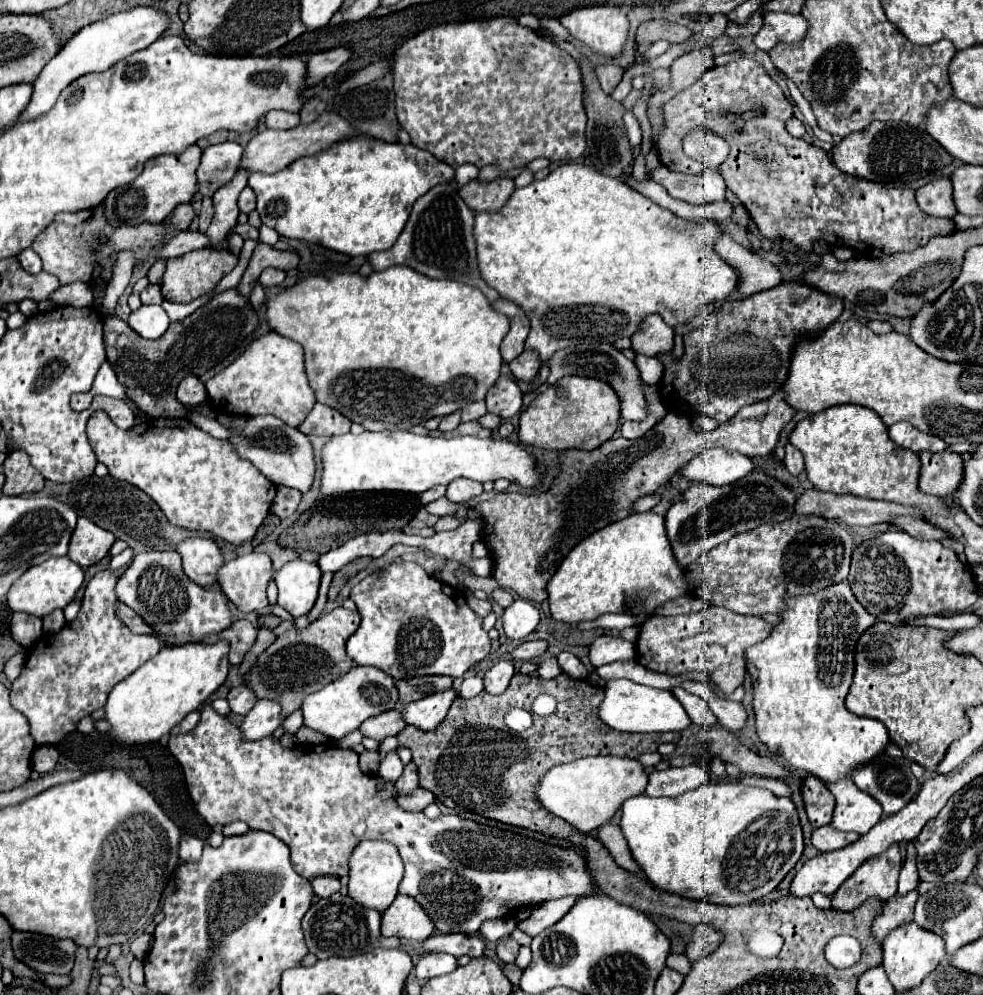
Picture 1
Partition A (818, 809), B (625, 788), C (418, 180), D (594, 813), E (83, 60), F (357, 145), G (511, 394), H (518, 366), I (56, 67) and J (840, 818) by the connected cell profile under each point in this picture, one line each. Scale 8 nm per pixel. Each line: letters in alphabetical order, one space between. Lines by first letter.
A
B D
C F
E I
G
H
J

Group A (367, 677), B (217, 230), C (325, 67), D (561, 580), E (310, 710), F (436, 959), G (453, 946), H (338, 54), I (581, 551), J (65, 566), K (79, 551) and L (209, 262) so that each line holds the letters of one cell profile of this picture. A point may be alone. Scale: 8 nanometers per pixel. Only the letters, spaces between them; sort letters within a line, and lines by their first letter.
A E
B
C H
D I
F
G
J
K
L

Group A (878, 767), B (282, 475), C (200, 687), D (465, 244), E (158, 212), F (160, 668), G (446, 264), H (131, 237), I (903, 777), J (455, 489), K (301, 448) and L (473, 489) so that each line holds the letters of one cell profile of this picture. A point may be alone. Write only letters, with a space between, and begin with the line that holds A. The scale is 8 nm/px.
A I
B K
C F
D G
E
H
J L

